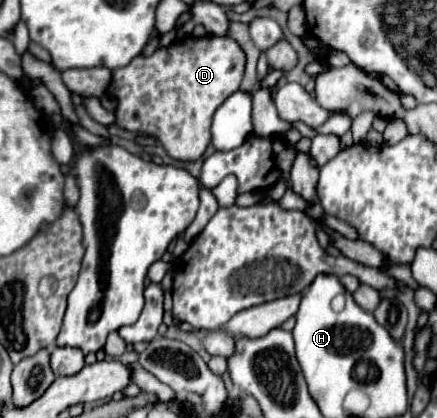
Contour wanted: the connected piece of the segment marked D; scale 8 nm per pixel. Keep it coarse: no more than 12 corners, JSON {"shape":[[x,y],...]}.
{"shape":[[185,37],[113,71],[117,125],[177,161],[239,89],[231,37]]}

